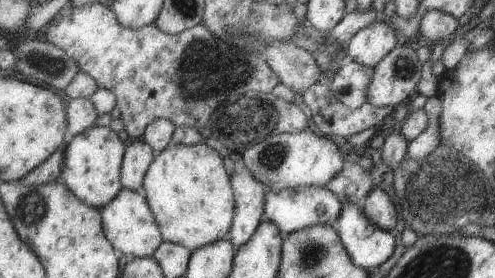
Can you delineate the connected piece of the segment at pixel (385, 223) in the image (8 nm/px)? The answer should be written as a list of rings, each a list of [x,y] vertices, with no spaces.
[[[374,187],[362,201],[360,208],[365,215],[378,228],[393,232],[396,226],[396,211],[388,197],[381,188]]]

